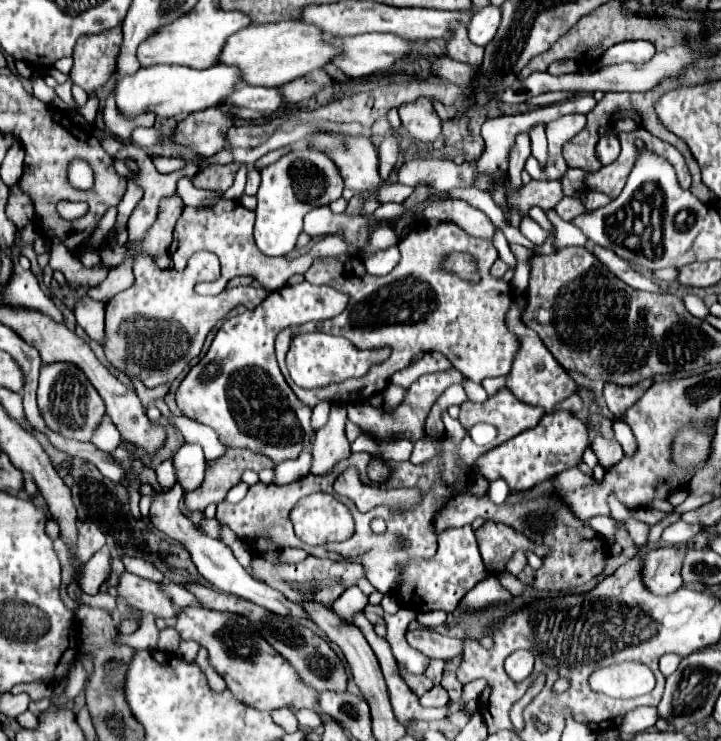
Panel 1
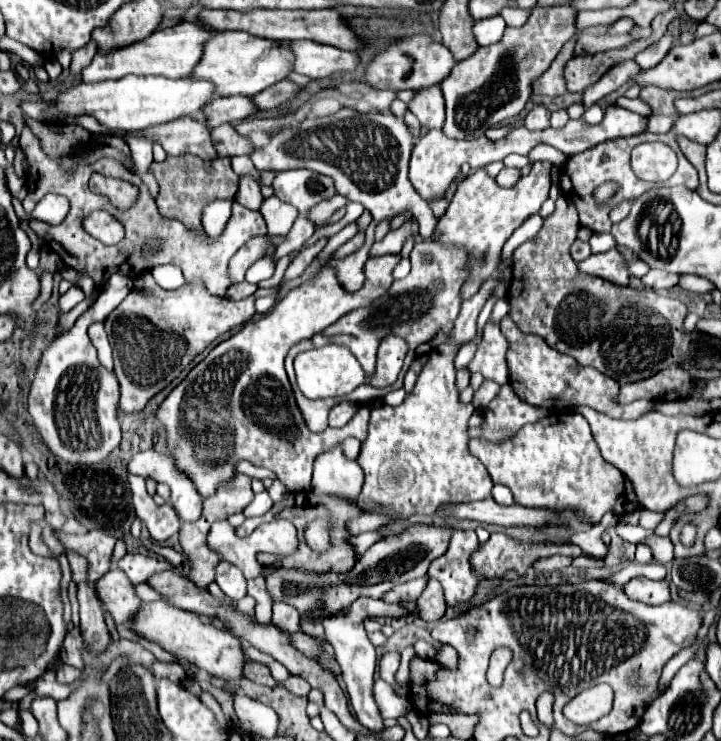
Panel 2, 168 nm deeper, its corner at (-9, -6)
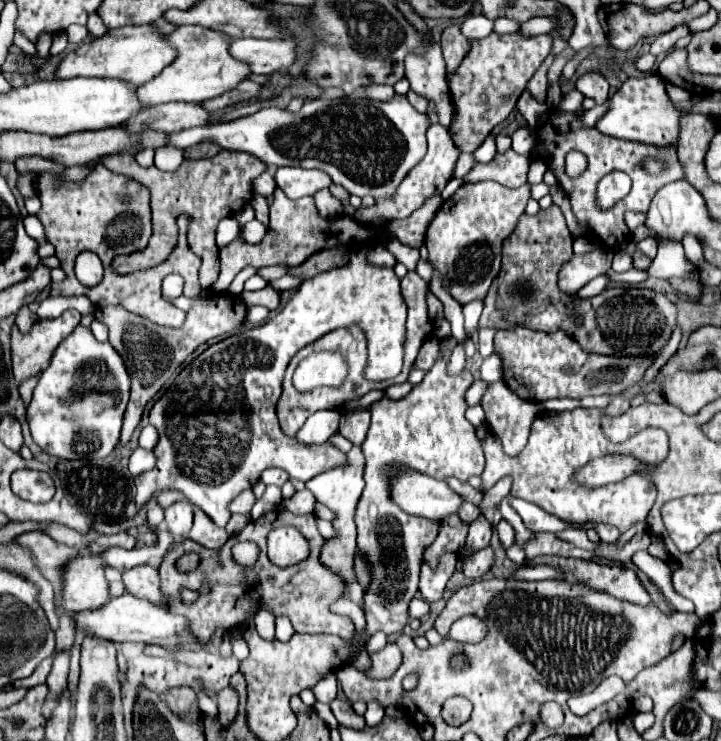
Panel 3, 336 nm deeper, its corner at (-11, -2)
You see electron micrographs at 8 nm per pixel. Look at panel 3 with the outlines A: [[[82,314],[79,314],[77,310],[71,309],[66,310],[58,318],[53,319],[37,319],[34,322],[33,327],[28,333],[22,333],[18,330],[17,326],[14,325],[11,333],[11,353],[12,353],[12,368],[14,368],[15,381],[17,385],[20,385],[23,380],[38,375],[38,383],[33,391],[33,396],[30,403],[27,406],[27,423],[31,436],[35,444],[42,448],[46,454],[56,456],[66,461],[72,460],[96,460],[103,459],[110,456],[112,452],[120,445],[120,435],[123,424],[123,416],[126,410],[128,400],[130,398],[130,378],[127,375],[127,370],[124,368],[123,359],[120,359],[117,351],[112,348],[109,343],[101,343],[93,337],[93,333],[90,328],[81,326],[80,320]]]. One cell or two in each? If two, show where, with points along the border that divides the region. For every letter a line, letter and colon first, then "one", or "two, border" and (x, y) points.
A: two, border (79, 324), (54, 348), (50, 359), (39, 375)

